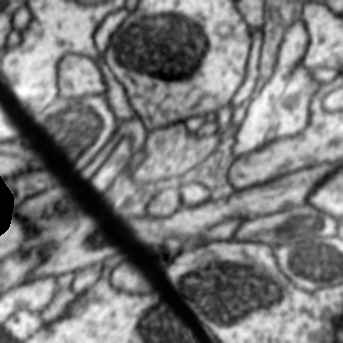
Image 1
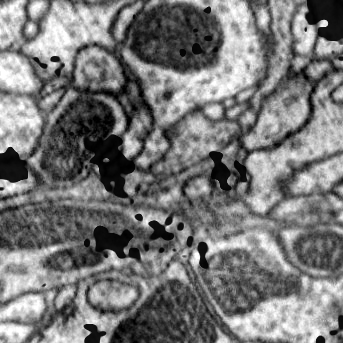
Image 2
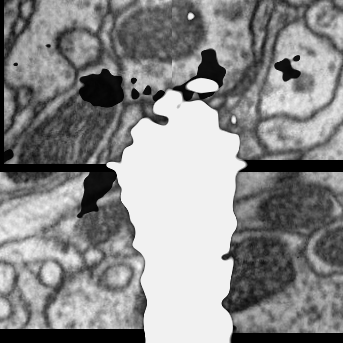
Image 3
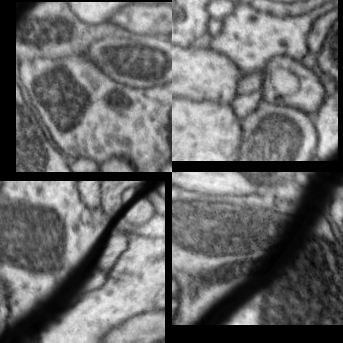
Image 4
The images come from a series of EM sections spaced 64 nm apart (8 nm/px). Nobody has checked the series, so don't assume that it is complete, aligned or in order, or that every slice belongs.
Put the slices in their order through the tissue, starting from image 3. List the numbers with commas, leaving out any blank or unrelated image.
3, 1, 2, 4

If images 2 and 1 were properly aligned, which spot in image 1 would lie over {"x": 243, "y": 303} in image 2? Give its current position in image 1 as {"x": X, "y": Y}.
{"x": 233, "y": 310}

